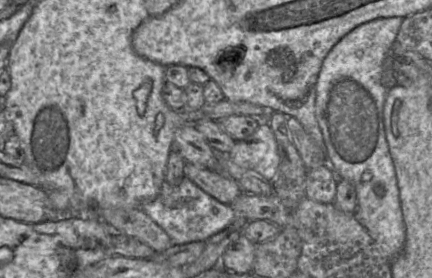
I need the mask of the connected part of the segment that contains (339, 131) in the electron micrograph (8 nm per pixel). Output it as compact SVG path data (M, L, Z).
M390 17L390 18L378 18L361 24L346 34L327 54L325 57L319 75L316 82L316 103L315 103L315 115L318 126L323 136L323 142L326 149L328 164L332 168L333 172L337 176L337 179L344 179L349 181L355 188L357 208L355 217L357 221L367 230L379 251L383 257L389 262L394 259L403 249L406 239L405 225L402 217L401 203L399 198L399 190L397 186L397 179L395 174L394 164L389 152L388 143L386 141L384 125L383 125L383 107L387 95L388 89L382 82L383 76L383 62L386 56L389 54L390 48L393 45L400 26L404 18L402 17Z

